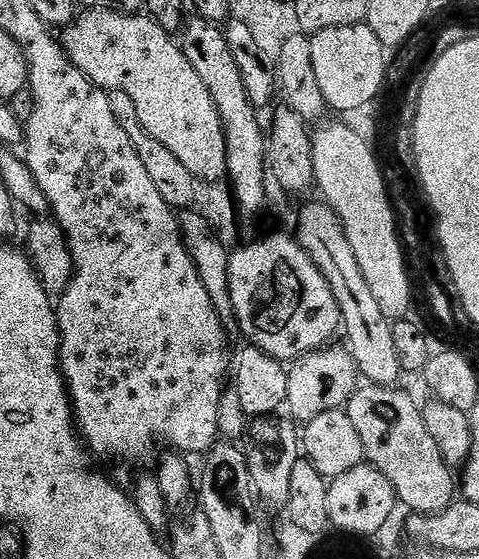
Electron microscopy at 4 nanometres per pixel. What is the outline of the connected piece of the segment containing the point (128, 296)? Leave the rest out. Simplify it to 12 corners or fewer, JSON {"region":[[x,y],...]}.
{"region":[[23,44],[91,454],[221,438],[226,323],[109,92]]}

